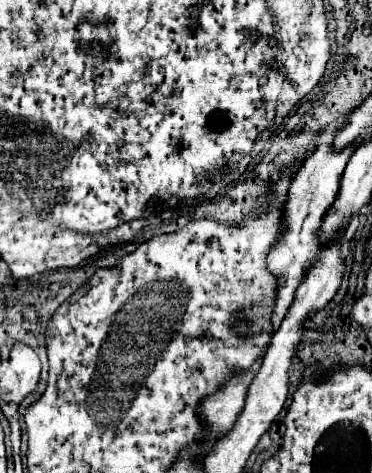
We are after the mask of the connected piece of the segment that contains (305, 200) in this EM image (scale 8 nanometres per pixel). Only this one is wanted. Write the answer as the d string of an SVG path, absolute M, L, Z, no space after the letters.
M350 113L342 121L338 121L338 123L334 121L320 131L318 147L304 161L302 169L298 171L296 179L292 181L292 199L288 199L288 235L284 235L284 243L276 243L276 247L272 247L272 255L268 255L268 267L272 267L272 271L276 271L276 275L280 275L280 295L276 299L276 311L272 313L272 323L276 323L276 329L280 327L280 323L282 323L282 319L284 319L284 315L286 315L286 311L294 299L294 291L296 291L300 279L304 277L306 265L320 251L320 237L318 235L320 235L324 217L326 217L328 209L332 207L332 203L336 201L342 171L356 149L354 143L350 147L340 149L340 151L334 151L334 147L332 147L338 131L342 131L346 127L348 117L350 117Z

